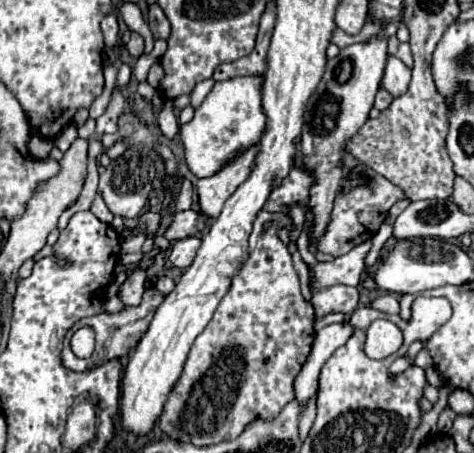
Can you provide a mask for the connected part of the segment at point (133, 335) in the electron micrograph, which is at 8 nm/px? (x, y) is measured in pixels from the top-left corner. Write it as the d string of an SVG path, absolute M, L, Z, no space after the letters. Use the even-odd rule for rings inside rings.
M145 290L143 302L141 302L141 306L137 306L137 308L127 306L127 308L125 308L123 312L119 312L119 314L103 314L103 316L93 316L93 318L83 318L83 320L79 320L79 324L75 324L75 326L67 332L65 348L63 348L63 354L61 354L63 364L65 364L67 368L71 368L71 370L83 372L83 370L91 370L91 368L95 368L95 366L99 366L99 364L105 364L107 360L121 358L121 356L127 354L131 348L137 346L137 342L141 340L141 336L143 336L143 334L147 332L147 328L149 328L149 322L151 322L151 318L153 318L155 308L157 308L161 302L163 302L163 296L161 296L157 290ZM83 326L93 328L93 332L95 332L95 352L93 352L87 360L77 358L77 356L73 354L71 346L69 346L69 338L73 336L73 332L75 332L77 328L83 328Z

